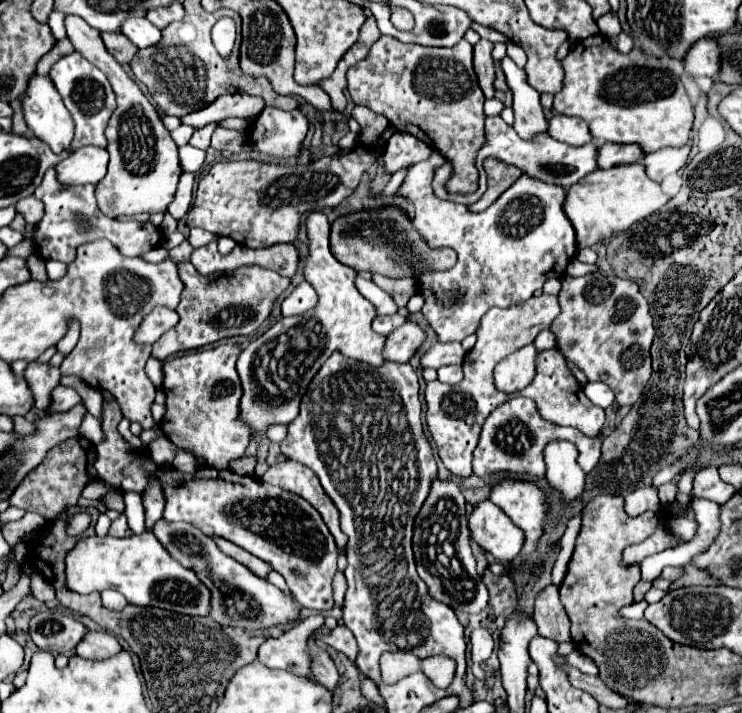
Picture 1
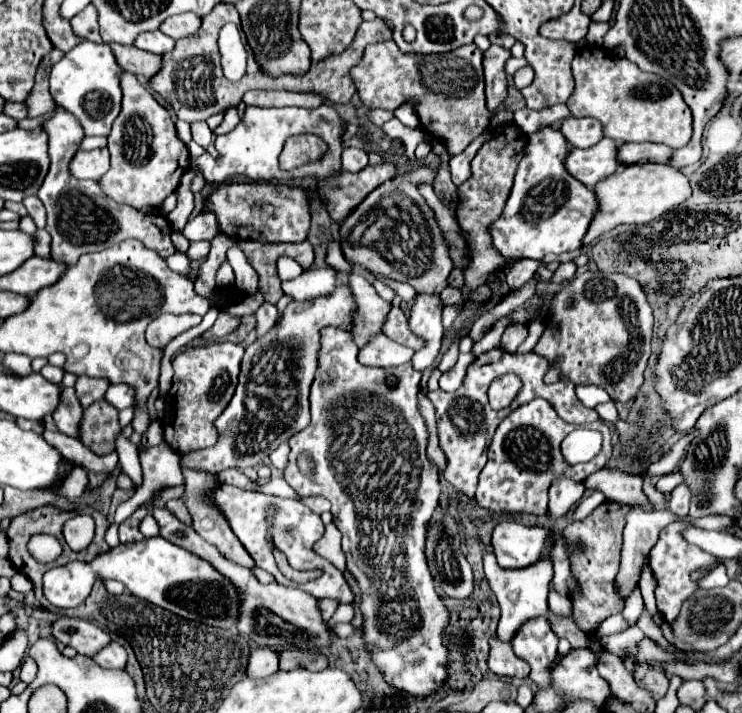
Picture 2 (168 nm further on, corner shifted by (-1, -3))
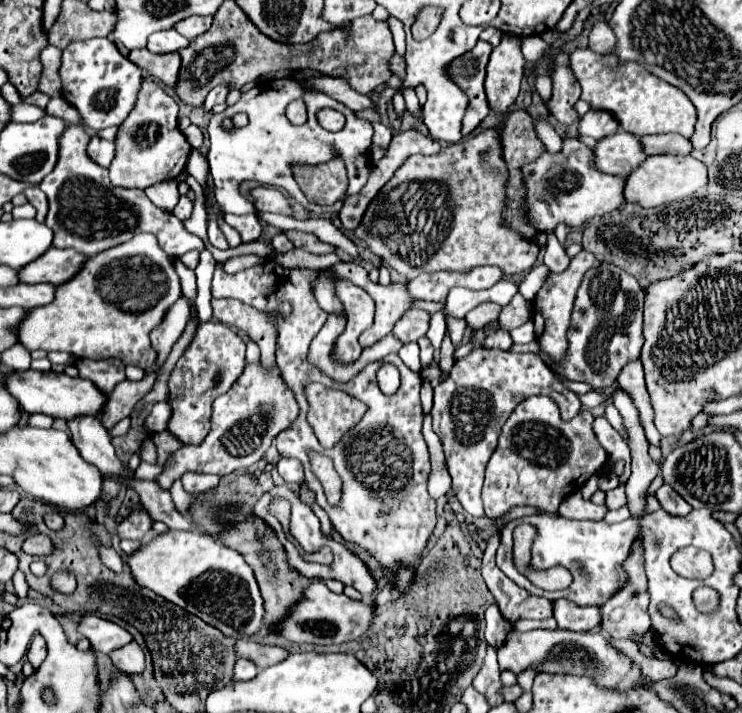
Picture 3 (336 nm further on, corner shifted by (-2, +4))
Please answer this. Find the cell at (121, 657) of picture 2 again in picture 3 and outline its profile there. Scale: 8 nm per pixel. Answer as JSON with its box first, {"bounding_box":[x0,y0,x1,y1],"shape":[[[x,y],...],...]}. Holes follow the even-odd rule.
{"bounding_box":[109,642,145,674],"shape":[[[129,642],[113,652],[109,652],[109,658],[113,660],[113,664],[127,674],[139,674],[145,668],[145,656],[143,650],[139,648],[139,644]]]}

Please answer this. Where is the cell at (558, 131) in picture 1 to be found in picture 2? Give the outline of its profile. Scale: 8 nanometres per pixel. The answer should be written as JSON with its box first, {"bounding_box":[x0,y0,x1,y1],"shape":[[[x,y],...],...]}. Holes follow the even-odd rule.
{"bounding_box":[562,117,602,147],"shape":[[[568,117],[562,123],[562,135],[574,145],[574,147],[592,147],[596,145],[602,137],[602,123],[594,117],[584,117],[584,119],[576,119],[576,117]]]}

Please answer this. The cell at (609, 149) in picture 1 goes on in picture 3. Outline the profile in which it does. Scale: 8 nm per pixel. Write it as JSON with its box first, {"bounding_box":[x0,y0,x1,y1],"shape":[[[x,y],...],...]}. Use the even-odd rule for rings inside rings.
{"bounding_box":[639,134,691,156],"shape":[[[661,134],[661,136],[641,136],[639,138],[647,156],[653,154],[675,154],[687,156],[691,152],[691,142],[679,134]]]}

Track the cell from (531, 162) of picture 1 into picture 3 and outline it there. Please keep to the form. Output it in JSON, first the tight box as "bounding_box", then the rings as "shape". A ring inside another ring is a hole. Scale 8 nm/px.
{"bounding_box":[593,132,645,178],"shape":[[[617,132],[597,142],[593,148],[593,166],[603,174],[613,174],[625,178],[635,170],[643,160],[645,152],[639,140],[629,132]]]}

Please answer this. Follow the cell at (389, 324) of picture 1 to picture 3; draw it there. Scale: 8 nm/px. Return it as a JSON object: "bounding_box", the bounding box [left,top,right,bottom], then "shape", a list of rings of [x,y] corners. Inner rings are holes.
{"bounding_box":[393,308,429,342],"shape":[[[411,308],[395,324],[393,334],[401,342],[417,342],[419,338],[423,338],[427,334],[427,326],[429,326],[429,314],[423,312],[423,310]]]}

